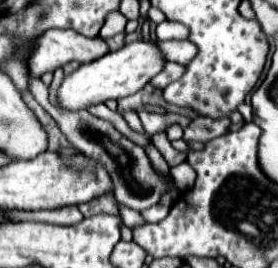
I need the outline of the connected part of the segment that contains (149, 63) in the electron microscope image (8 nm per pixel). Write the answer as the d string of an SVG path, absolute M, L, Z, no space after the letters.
M135 40L115 52L107 52L105 56L93 62L81 64L71 74L65 74L57 88L57 108L67 110L67 112L79 112L79 110L87 110L93 104L107 102L111 98L119 100L119 98L131 96L137 90L141 90L155 74L159 74L161 68L163 68L163 56L157 44Z

